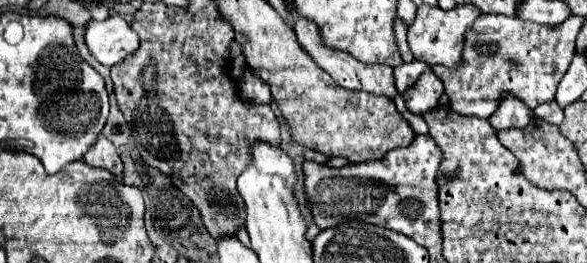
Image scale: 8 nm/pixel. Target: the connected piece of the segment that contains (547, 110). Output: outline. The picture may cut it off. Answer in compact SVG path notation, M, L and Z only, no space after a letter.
M555 101L545 103L545 105L539 105L539 107L533 109L533 115L558 126L564 119L563 109Z

